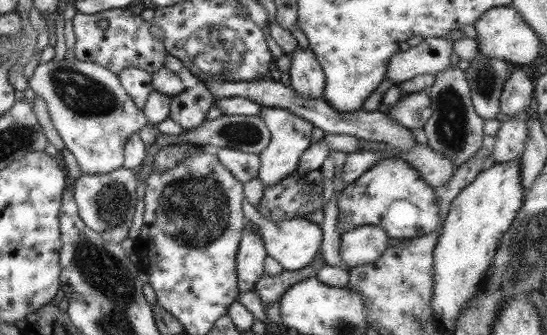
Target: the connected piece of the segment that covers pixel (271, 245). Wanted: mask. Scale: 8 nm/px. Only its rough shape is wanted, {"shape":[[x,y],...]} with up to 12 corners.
{"shape":[[241,200],[266,255],[285,271],[307,267],[320,250],[320,225],[269,221]]}

